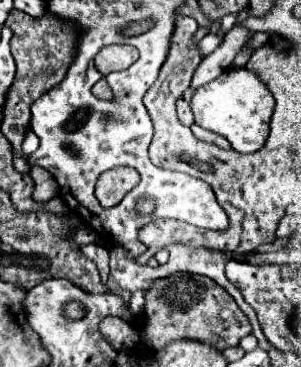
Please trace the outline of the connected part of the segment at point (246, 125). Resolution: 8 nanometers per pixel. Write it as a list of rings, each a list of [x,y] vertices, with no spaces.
[[[227,68],[219,78],[201,86],[191,100],[195,124],[225,136],[231,148],[241,154],[251,154],[263,148],[273,106],[275,100],[267,86],[247,68]]]

